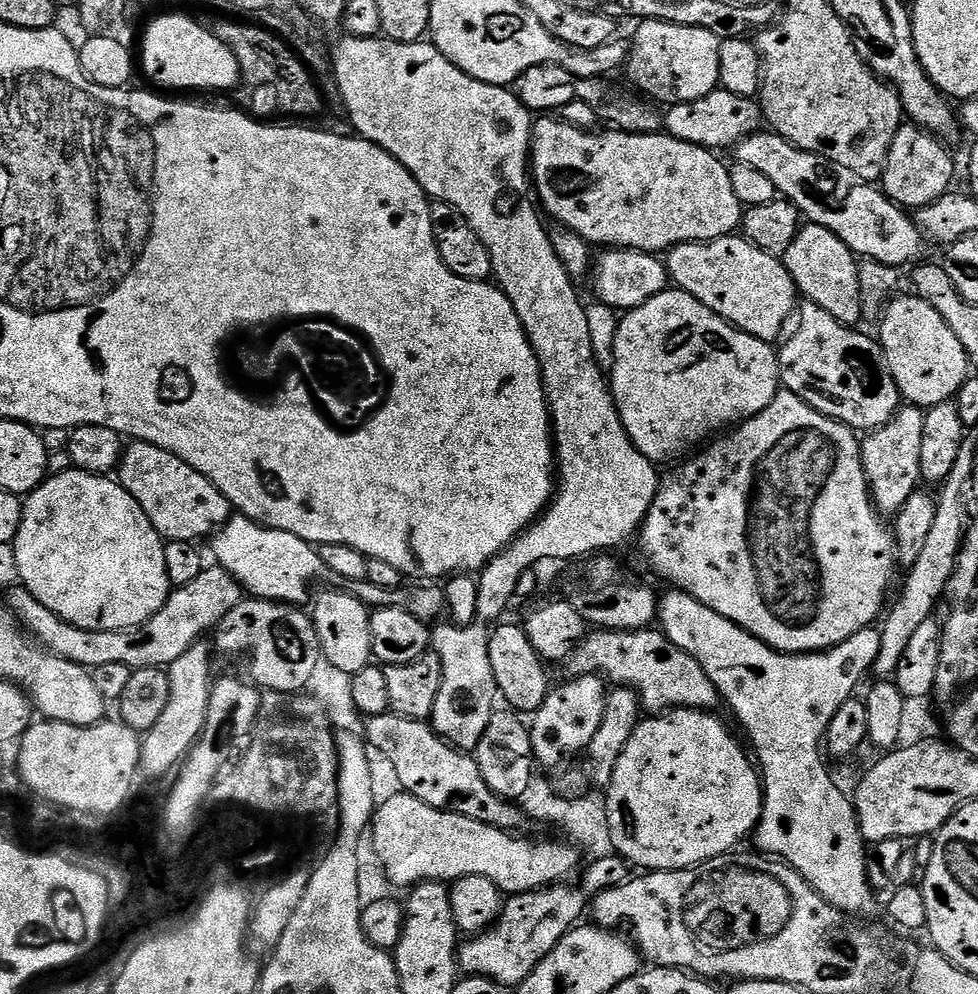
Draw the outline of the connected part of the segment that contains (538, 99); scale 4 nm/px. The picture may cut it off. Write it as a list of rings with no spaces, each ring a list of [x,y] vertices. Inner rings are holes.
[[[539,64],[524,71],[517,78],[514,91],[516,97],[534,114],[554,112],[554,109],[563,106],[564,98],[573,92],[598,119],[608,123],[605,125],[636,135],[659,135],[665,129],[663,113],[659,109],[657,111],[655,105],[638,95],[633,89],[630,91],[611,80],[605,77],[578,80],[557,64]]]

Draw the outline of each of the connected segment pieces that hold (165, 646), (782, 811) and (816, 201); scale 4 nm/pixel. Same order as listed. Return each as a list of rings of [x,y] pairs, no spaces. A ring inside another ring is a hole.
[[[208,566],[202,574],[198,574],[198,578],[194,578],[194,582],[190,582],[190,586],[173,588],[168,593],[168,601],[162,606],[162,610],[142,626],[101,632],[82,630],[70,622],[60,620],[50,610],[46,610],[46,606],[42,606],[42,602],[38,602],[34,594],[30,594],[23,586],[13,587],[7,596],[7,607],[16,617],[19,627],[31,633],[40,647],[89,670],[113,662],[135,670],[167,669],[185,654],[186,650],[207,637],[217,624],[224,623],[226,614],[230,614],[230,610],[234,610],[234,606],[238,606],[240,601],[245,599],[246,593],[226,569]]]
[[[668,590],[660,596],[658,624],[674,646],[686,650],[686,654],[690,654],[698,666],[706,670],[706,678],[714,682],[721,701],[725,705],[728,703],[729,710],[744,727],[750,748],[752,743],[751,751],[758,761],[764,786],[764,809],[754,833],[754,841],[760,847],[757,849],[795,870],[827,904],[853,918],[863,917],[863,912],[871,910],[874,895],[872,884],[868,881],[869,849],[860,832],[855,803],[840,793],[839,786],[832,781],[824,765],[826,756],[822,745],[834,714],[838,714],[847,700],[853,699],[855,692],[852,691],[863,682],[864,675],[876,667],[878,650],[882,646],[880,628],[863,628],[846,642],[826,652],[775,652],[747,630],[730,622],[730,618],[722,618],[722,614],[710,610],[710,606],[698,602],[690,594],[675,590]]]
[[[771,130],[753,132],[735,145],[735,152],[735,163],[766,174],[766,178],[774,182],[777,193],[791,202],[807,223],[826,226],[826,230],[842,238],[842,242],[846,242],[848,249],[855,252],[857,257],[877,260],[889,264],[891,268],[900,268],[908,263],[911,265],[921,259],[920,227],[905,209],[888,199],[879,187],[868,182],[840,184],[835,176],[837,173],[830,170],[824,157],[796,148]]]

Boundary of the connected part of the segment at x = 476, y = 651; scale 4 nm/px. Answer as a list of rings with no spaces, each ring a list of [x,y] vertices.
[[[453,622],[447,624],[444,629],[431,629],[430,648],[442,662],[442,690],[438,690],[430,723],[433,730],[455,748],[475,750],[486,734],[486,726],[490,726],[494,711],[492,695],[496,696],[498,692],[488,649],[489,633],[477,626],[460,627]]]

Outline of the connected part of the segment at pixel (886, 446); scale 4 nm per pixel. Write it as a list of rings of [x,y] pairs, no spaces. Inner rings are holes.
[[[915,406],[901,407],[889,424],[867,433],[860,445],[864,473],[872,493],[872,503],[877,513],[895,514],[922,484],[920,463],[922,462],[922,430],[924,429],[925,409]]]

